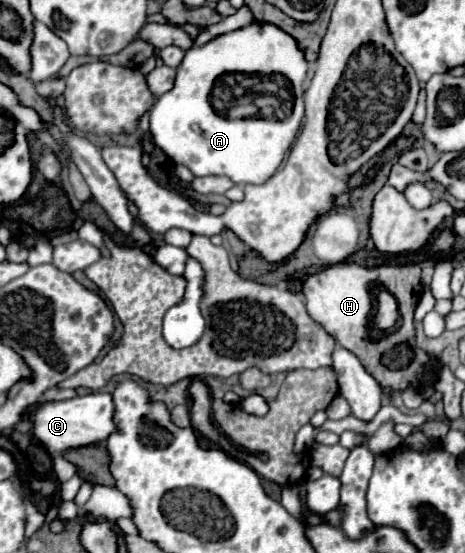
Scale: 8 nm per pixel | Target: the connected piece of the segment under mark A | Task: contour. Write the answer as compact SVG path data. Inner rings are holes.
M250 23L238 31L220 35L202 47L190 47L186 51L180 67L176 69L174 87L168 93L164 93L150 109L152 141L178 165L186 165L194 173L194 177L224 175L224 177L232 179L234 183L252 183L252 185L266 183L276 173L276 169L280 167L284 157L288 155L290 145L300 131L300 125L304 119L306 75L308 75L308 61L304 59L304 51L300 51L300 45L296 43L296 39L292 39L292 35L288 35L274 23ZM236 73L242 73L242 75L280 73L280 75L284 75L292 85L288 113L280 119L274 119L274 117L256 117L256 119L254 117L234 117L234 119L230 119L226 113L222 113L222 105L232 105L232 99L228 101L228 97L226 97L228 87L224 83L224 75L236 75Z

